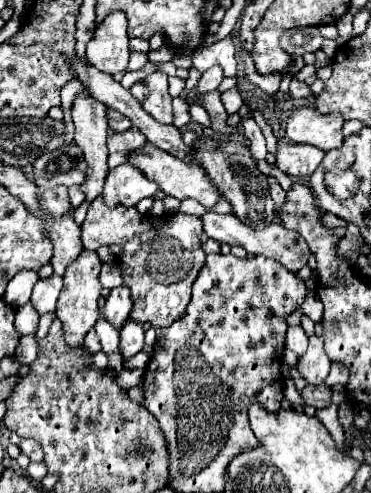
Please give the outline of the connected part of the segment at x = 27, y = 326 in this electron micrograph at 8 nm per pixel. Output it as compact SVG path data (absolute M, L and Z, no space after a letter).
M30 302L26 306L22 306L22 308L16 310L16 330L22 336L34 334L38 328L38 320L40 320L40 314L32 308Z

